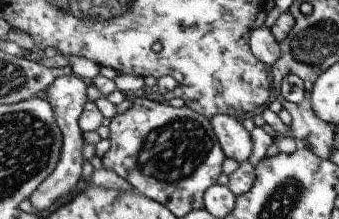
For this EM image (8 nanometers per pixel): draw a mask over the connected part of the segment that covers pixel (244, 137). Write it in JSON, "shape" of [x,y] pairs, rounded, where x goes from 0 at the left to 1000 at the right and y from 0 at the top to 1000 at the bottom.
{"shape":[[[643,521],[619,539],[619,557],[670,721],[702,731],[708,744],[737,731],[749,694],[749,639],[743,612],[720,584],[711,543],[673,521]]]}

